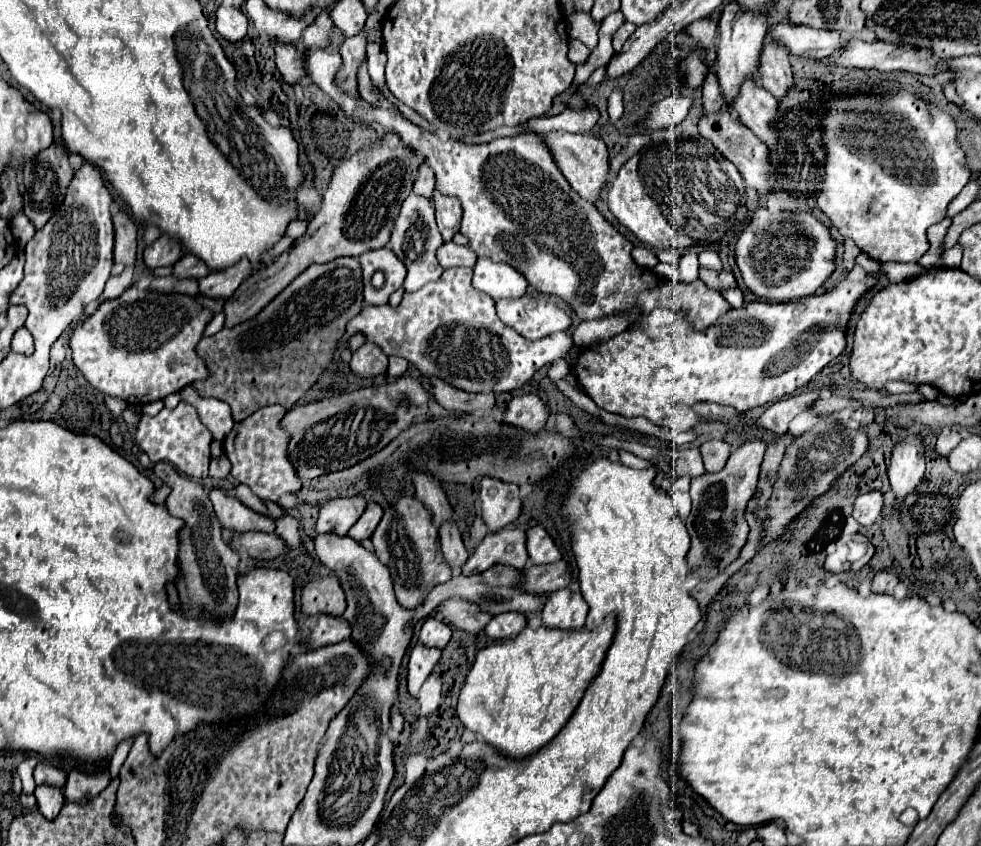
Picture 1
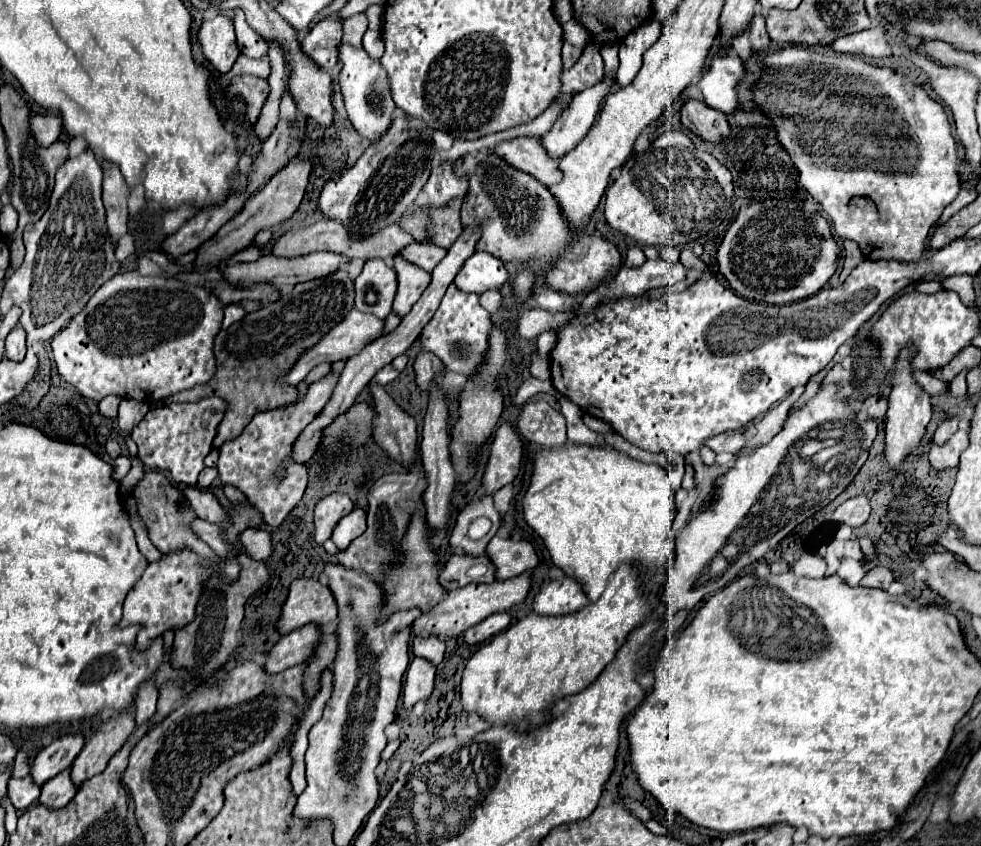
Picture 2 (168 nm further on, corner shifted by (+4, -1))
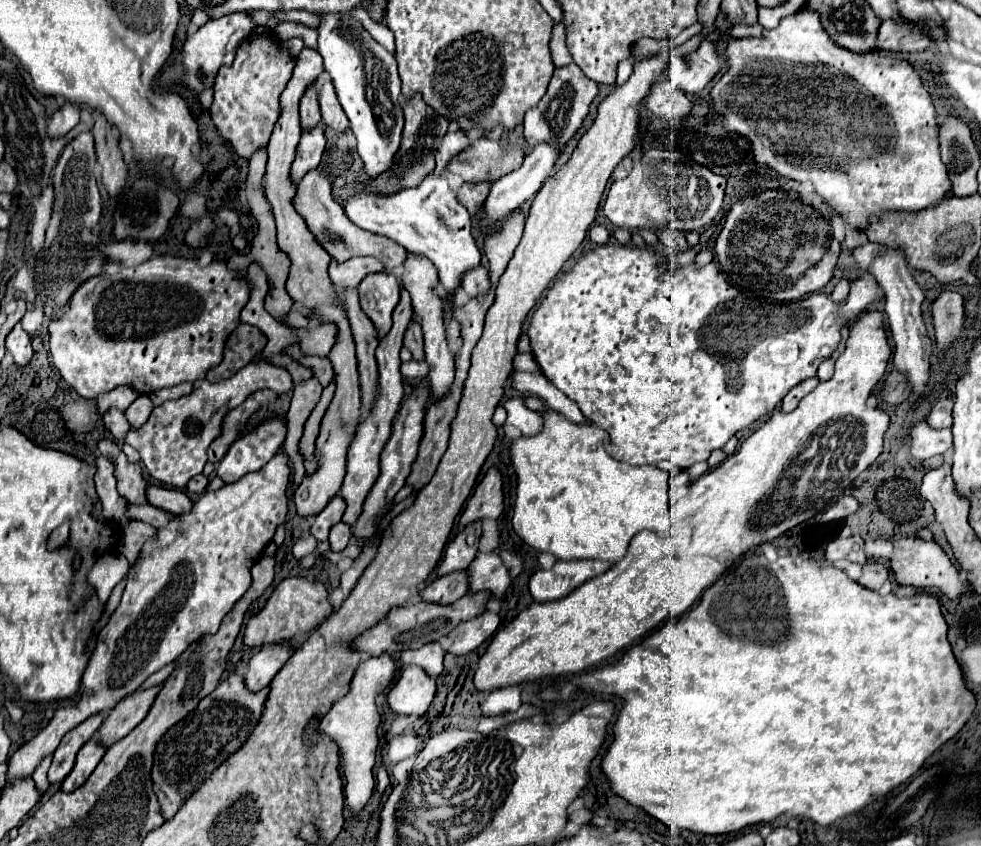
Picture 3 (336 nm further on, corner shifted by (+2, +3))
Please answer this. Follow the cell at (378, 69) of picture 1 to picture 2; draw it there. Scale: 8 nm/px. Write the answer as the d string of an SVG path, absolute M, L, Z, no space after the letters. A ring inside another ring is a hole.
M370 29L365 31L362 45L373 59L379 59L383 55L383 37L381 37L381 31Z

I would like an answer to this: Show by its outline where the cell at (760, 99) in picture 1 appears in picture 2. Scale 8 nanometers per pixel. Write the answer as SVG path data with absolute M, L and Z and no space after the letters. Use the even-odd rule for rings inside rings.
M717 55L695 85L709 107L733 115L737 109L737 85L743 75L745 67L737 55Z

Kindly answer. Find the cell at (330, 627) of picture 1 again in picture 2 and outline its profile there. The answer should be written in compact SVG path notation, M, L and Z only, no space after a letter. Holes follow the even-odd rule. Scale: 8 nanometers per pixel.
M313 623L299 627L299 629L291 631L289 635L283 635L267 653L267 661L263 665L265 671L275 675L293 665L303 663L311 655L311 647L315 649L319 635L321 635L321 631Z

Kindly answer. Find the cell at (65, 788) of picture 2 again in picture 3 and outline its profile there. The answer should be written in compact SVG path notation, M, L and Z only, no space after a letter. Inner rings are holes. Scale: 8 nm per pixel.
M89 739L79 749L77 759L75 759L75 767L71 769L71 773L61 783L61 791L63 793L71 793L71 791L79 789L87 781L87 777L93 773L93 769L97 767L97 763L101 761L103 753L105 753L105 747L101 747L95 739Z

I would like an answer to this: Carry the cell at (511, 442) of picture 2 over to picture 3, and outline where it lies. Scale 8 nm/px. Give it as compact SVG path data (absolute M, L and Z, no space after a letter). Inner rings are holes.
M491 467L481 483L475 487L473 497L467 501L465 511L461 515L459 527L473 523L477 519L499 517L503 513L503 473L499 467Z

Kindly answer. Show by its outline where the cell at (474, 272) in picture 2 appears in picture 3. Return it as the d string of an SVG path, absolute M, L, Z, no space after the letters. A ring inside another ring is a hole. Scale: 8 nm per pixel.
M429 175L417 187L383 197L361 191L343 205L349 219L375 235L385 235L413 253L421 253L439 269L439 285L447 295L453 295L467 271L481 265L481 251L471 235L471 219L467 209L457 201L445 175Z

